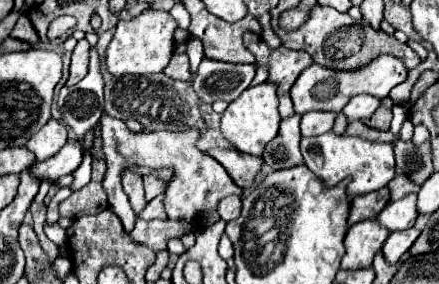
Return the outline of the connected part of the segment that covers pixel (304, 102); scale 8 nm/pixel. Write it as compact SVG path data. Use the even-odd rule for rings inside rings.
M381 55L371 65L363 67L359 71L333 71L333 69L313 63L293 83L291 99L295 105L295 113L299 113L299 115L303 115L307 111L335 111L335 113L339 113L347 105L347 101L359 93L369 93L379 99L387 97L395 85L405 81L405 77L407 77L407 69L403 67L403 61L399 61L393 55Z

